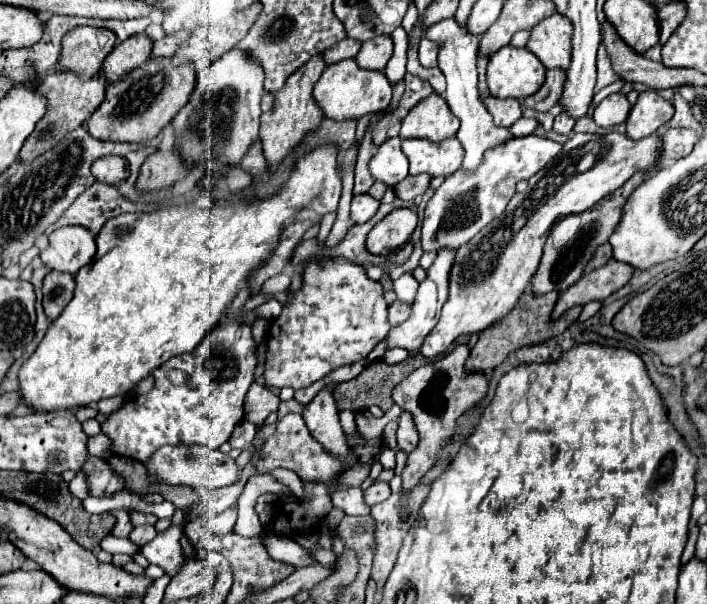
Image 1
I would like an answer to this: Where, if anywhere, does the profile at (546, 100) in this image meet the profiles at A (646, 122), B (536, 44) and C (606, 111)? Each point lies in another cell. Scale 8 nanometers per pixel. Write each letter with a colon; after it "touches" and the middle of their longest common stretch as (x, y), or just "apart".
A: apart
B: touches (557, 67)
C: apart

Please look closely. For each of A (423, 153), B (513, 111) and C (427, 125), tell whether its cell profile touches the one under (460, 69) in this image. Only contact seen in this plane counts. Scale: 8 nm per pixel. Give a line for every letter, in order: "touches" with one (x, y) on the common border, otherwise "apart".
A: touches (462, 149)
B: touches (492, 116)
C: touches (452, 113)

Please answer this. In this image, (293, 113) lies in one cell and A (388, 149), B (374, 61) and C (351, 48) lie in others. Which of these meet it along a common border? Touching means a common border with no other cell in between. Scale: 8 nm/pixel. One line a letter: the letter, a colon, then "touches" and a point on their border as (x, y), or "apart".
A: apart
B: apart
C: touches (324, 59)

